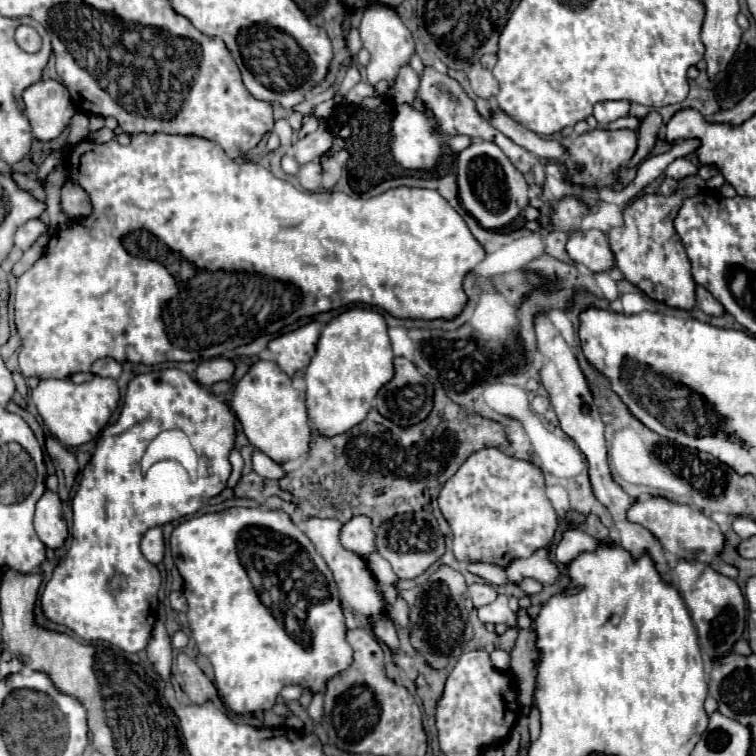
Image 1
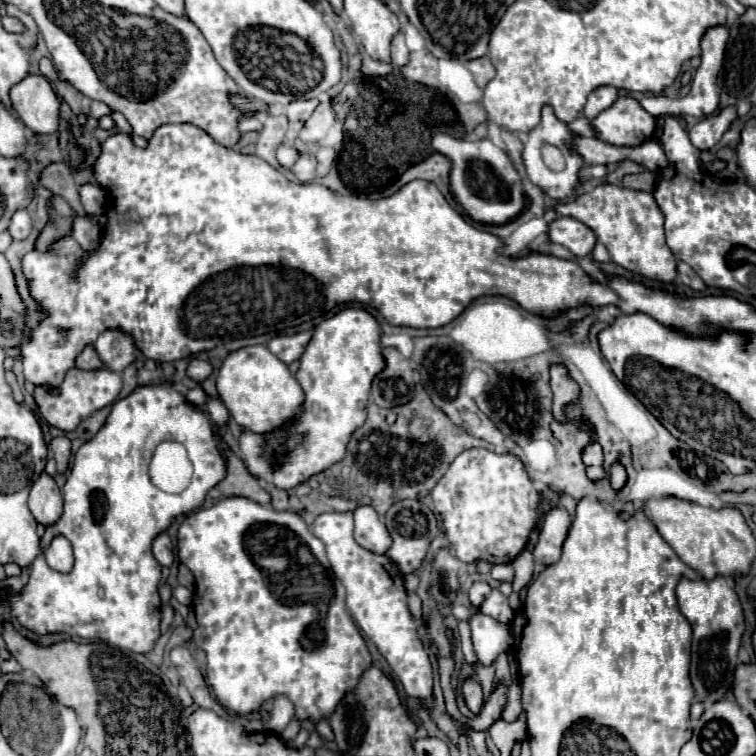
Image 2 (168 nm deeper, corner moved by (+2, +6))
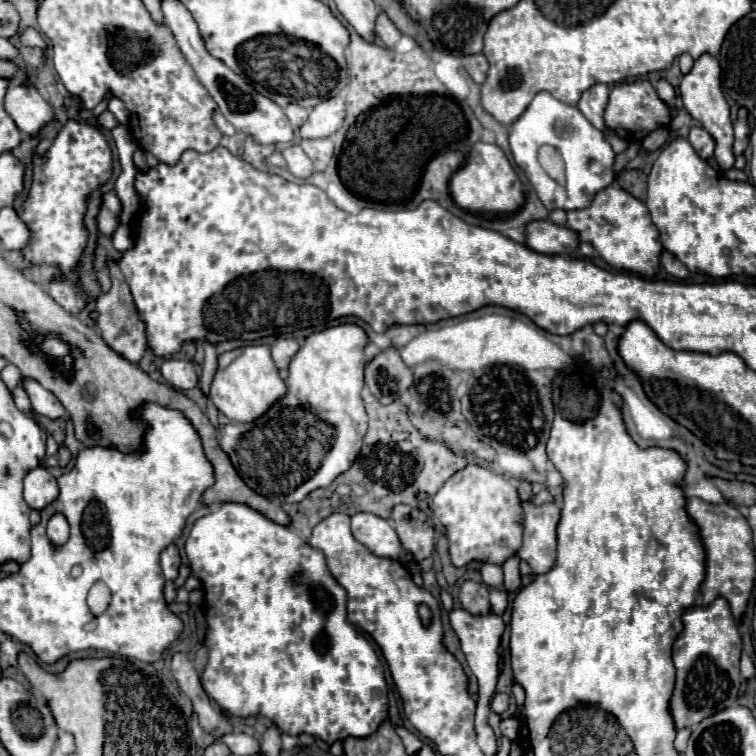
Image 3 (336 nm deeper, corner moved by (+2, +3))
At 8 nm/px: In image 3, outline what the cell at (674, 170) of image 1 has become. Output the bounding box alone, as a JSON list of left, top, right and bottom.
[679,54,735,170]

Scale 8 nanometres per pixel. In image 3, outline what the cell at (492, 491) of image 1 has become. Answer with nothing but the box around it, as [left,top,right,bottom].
[433,464,523,566]

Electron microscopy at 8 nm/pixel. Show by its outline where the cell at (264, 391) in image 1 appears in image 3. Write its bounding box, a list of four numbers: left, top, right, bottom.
[209,346,287,422]

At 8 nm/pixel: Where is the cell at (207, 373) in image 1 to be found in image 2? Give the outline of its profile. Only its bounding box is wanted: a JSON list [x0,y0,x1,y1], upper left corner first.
[187,359,211,383]

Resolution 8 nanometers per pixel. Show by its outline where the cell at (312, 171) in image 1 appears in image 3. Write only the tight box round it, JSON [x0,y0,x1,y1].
[283,144,313,178]

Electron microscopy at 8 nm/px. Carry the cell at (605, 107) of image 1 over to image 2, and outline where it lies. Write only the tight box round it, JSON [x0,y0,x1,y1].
[583,85,619,119]

